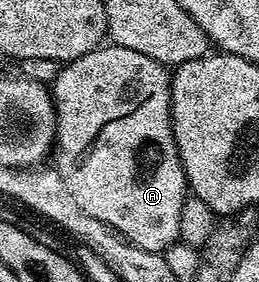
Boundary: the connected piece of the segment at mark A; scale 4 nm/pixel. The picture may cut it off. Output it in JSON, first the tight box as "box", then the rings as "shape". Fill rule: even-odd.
{"box":[51,42,187,253],"shape":[[[109,42],[83,54],[83,58],[68,61],[62,67],[61,73],[53,79],[51,85],[53,108],[57,111],[57,138],[55,141],[57,164],[55,163],[55,171],[63,178],[63,182],[67,186],[67,194],[71,194],[71,198],[75,198],[79,210],[91,214],[91,218],[99,218],[99,222],[111,226],[115,232],[131,241],[135,246],[160,253],[164,253],[165,249],[172,244],[178,243],[179,214],[183,214],[183,202],[187,199],[185,171],[181,165],[179,150],[175,146],[173,137],[170,79],[170,69],[164,64],[155,62],[155,58],[147,58],[147,54],[139,54],[139,50],[127,50],[123,46]]]}

